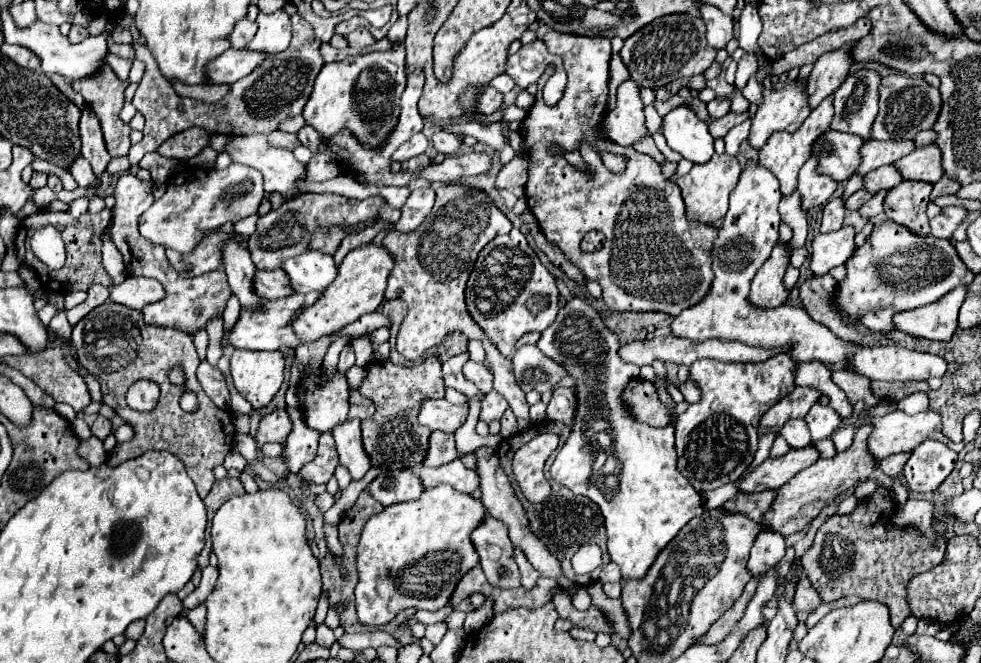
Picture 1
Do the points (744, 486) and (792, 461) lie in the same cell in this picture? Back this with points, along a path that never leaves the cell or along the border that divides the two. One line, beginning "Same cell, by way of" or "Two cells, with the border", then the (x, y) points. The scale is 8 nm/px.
Same cell, by way of (752, 478)

